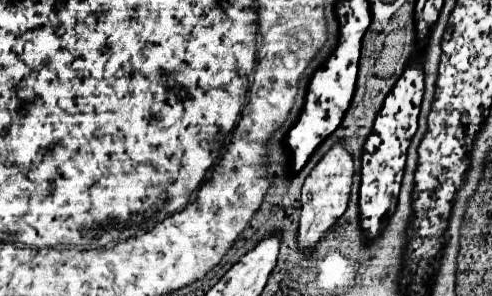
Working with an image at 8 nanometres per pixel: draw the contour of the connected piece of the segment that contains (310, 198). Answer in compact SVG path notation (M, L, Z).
M339 141L321 157L321 161L313 167L313 171L303 183L299 245L305 249L305 253L309 253L315 247L315 243L327 233L327 229L335 225L339 215L345 213L351 195L351 181L353 181L353 155L345 149L345 141Z

